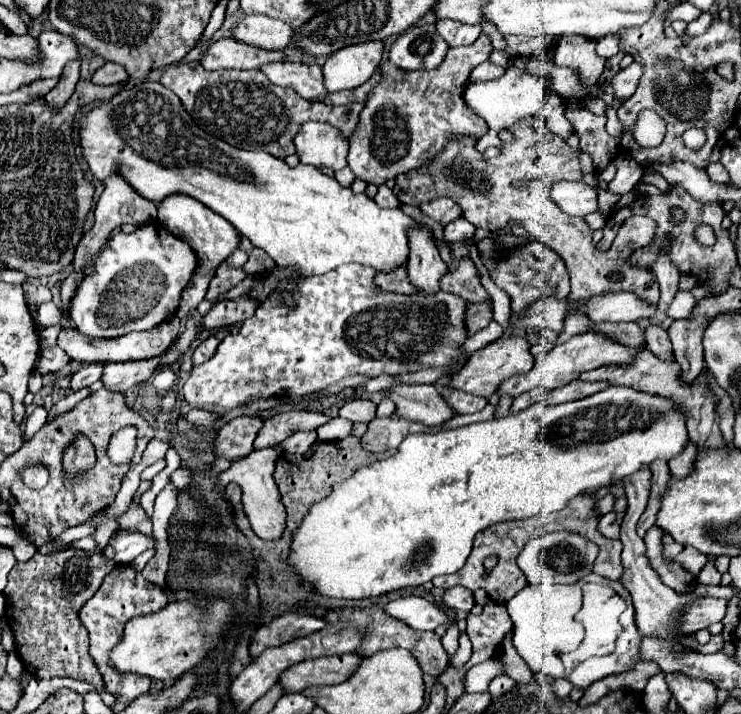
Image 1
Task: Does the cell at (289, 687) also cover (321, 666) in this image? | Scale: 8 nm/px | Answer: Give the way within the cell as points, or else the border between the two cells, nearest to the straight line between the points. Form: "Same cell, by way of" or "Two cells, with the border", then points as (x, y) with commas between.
Same cell, by way of (311, 679)

